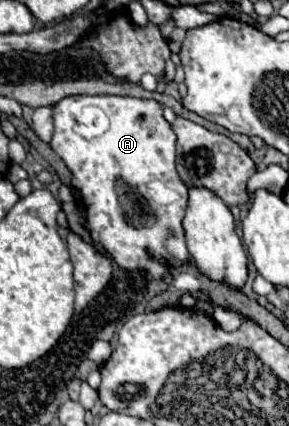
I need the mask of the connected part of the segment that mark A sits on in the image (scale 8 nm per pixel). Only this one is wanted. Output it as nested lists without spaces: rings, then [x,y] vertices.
[[[74,95],[74,97],[62,99],[52,109],[54,109],[54,137],[50,141],[50,147],[58,153],[58,157],[66,163],[66,167],[72,173],[72,187],[80,193],[80,201],[84,203],[80,207],[86,211],[84,227],[88,229],[94,243],[104,247],[104,251],[110,255],[110,259],[124,271],[142,271],[144,275],[148,275],[148,279],[154,279],[154,281],[162,281],[170,273],[170,267],[180,267],[180,265],[190,263],[190,253],[186,249],[186,237],[184,237],[184,227],[182,227],[182,219],[184,219],[186,207],[188,207],[188,187],[180,181],[176,167],[174,167],[176,135],[174,135],[170,123],[162,115],[162,105],[156,103],[154,99],[136,99],[136,97],[118,97],[118,95],[92,95],[92,97],[90,95]]]

